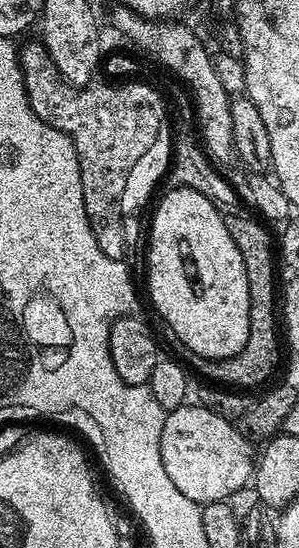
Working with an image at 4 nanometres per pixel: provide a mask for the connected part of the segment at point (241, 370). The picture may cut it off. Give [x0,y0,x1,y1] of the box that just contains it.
[187,273,283,390]

